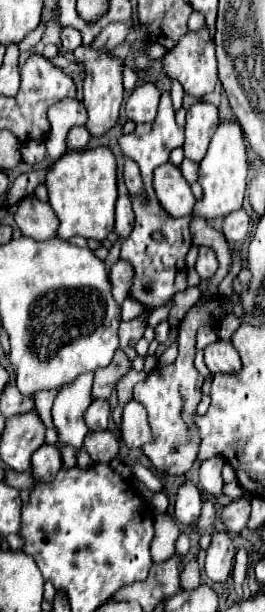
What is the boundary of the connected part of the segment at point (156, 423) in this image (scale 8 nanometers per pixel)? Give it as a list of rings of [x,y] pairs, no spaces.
[[[220,298],[200,300],[196,306],[192,306],[186,316],[180,322],[178,332],[178,358],[170,366],[158,366],[152,370],[146,378],[146,382],[138,382],[134,386],[134,400],[140,402],[148,412],[148,422],[154,434],[154,442],[146,444],[142,450],[150,458],[156,470],[172,476],[184,476],[192,464],[196,462],[198,448],[200,448],[200,434],[198,426],[194,422],[196,408],[200,402],[200,388],[204,378],[194,368],[194,356],[196,356],[196,332],[200,326],[208,322],[216,322],[222,316],[224,302]]]

